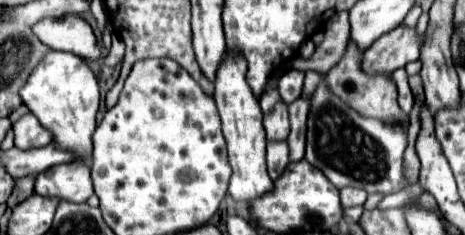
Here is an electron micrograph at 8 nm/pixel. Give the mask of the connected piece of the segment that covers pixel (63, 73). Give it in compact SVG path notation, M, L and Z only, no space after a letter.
M50 50L34 68L28 82L20 88L20 96L22 102L30 108L30 112L42 122L42 126L52 130L56 144L60 144L64 150L72 150L76 154L76 160L90 166L92 132L96 128L100 92L98 80L88 68L88 64L74 54Z

